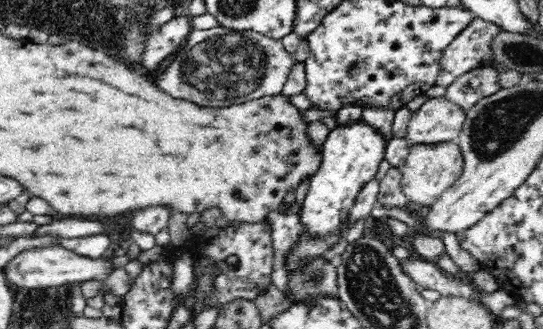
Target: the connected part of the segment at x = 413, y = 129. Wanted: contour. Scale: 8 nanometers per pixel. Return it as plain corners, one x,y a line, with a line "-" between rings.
446,96
429,99
417,112
410,114
409,126
405,140
409,147
431,146
441,143
451,143
463,132
466,124
466,110
451,102

